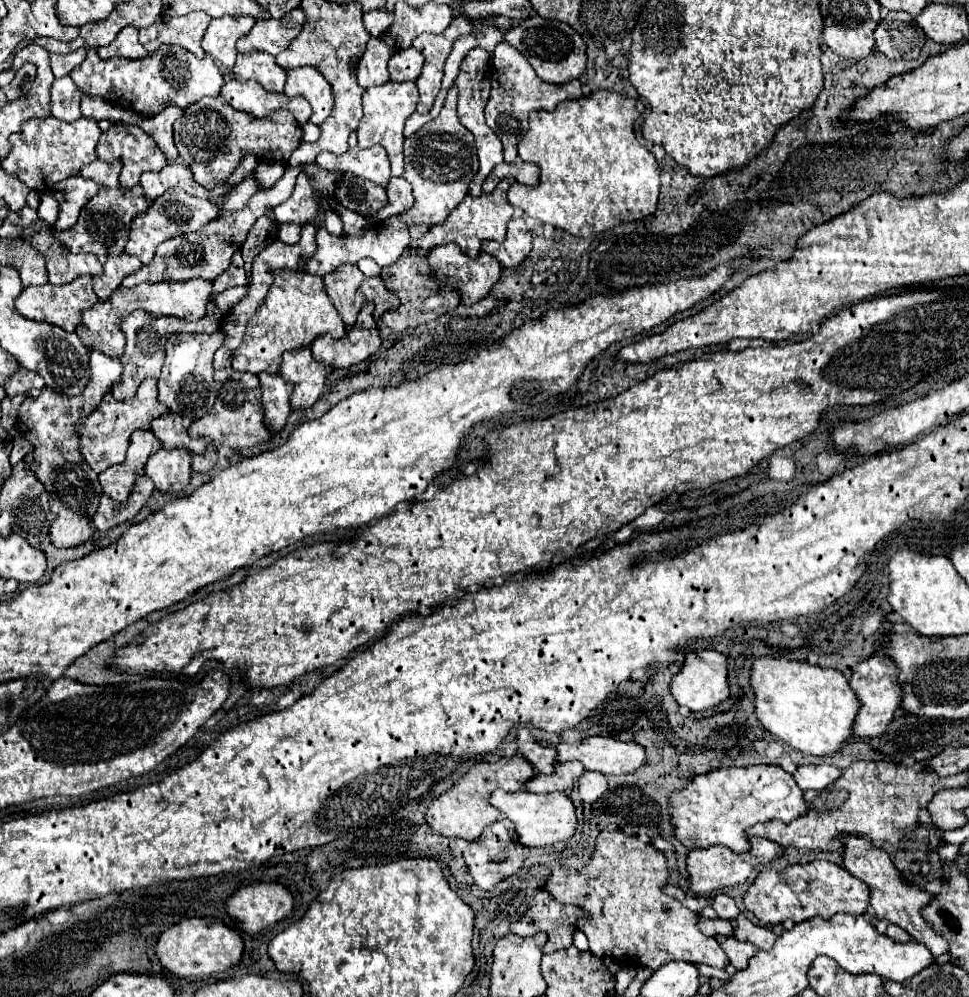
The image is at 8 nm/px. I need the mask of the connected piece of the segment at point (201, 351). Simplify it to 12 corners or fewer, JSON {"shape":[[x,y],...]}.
{"shape":[[177,333],[159,401],[201,419],[217,399],[213,355],[225,333]]}

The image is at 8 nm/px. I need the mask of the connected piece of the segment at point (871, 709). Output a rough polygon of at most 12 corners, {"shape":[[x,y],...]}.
{"shape":[[879,651],[849,683],[861,701],[855,735],[881,735],[901,707],[897,665]]}

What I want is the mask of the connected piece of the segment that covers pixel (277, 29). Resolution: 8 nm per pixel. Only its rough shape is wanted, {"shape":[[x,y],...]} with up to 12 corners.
{"shape":[[305,15],[257,21],[237,41],[239,53],[277,57],[301,33]]}

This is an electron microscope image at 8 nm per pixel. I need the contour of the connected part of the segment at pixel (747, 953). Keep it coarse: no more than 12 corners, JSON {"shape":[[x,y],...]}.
{"shape":[[717,937],[731,965],[745,969],[759,951],[733,937]]}

